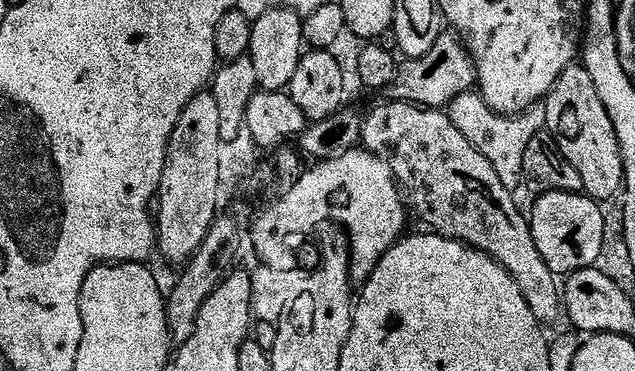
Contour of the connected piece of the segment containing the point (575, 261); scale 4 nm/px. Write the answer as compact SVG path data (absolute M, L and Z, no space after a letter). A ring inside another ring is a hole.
M547 192L538 195L534 200L537 201L533 204L533 216L531 212L531 215L528 217L529 229L535 238L535 246L539 246L539 254L543 254L543 262L547 262L547 266L553 271L554 276L564 278L571 275L573 272L594 267L594 265L598 263L597 259L600 258L601 251L605 248L605 216L601 213L602 205L581 192Z

